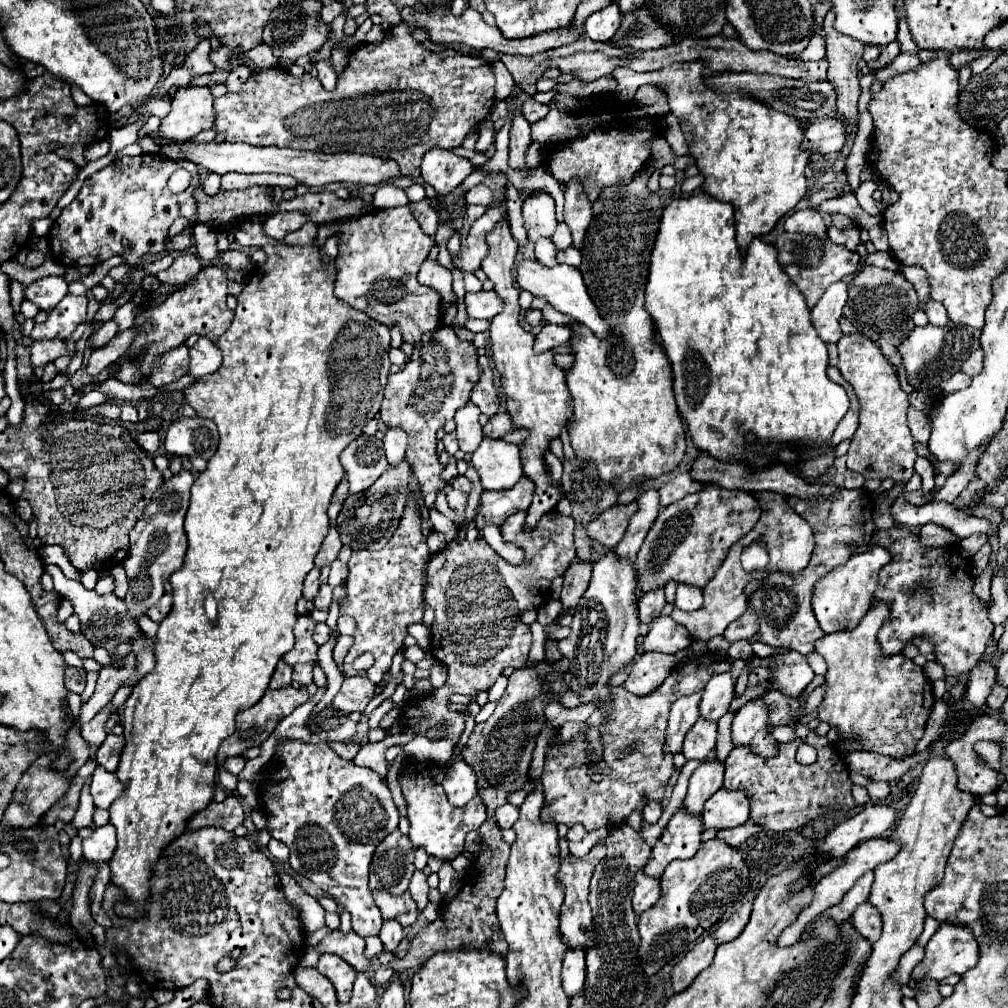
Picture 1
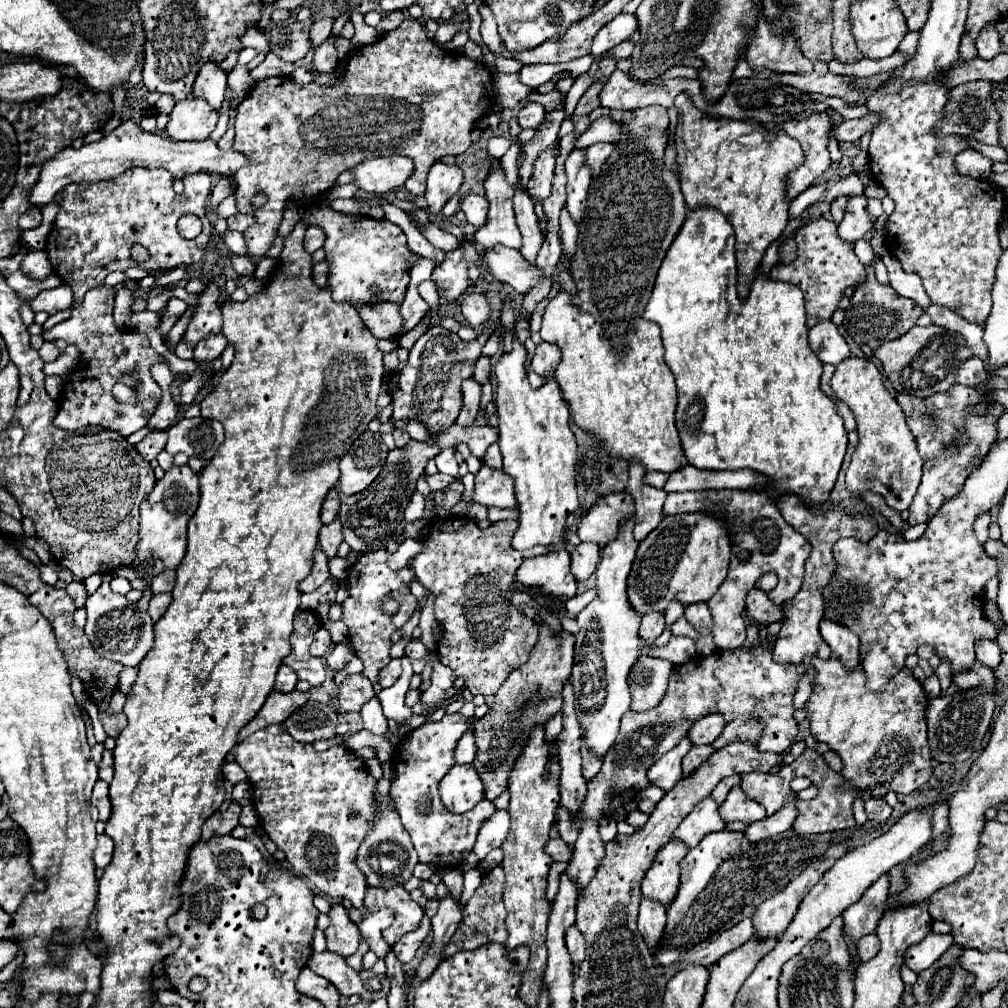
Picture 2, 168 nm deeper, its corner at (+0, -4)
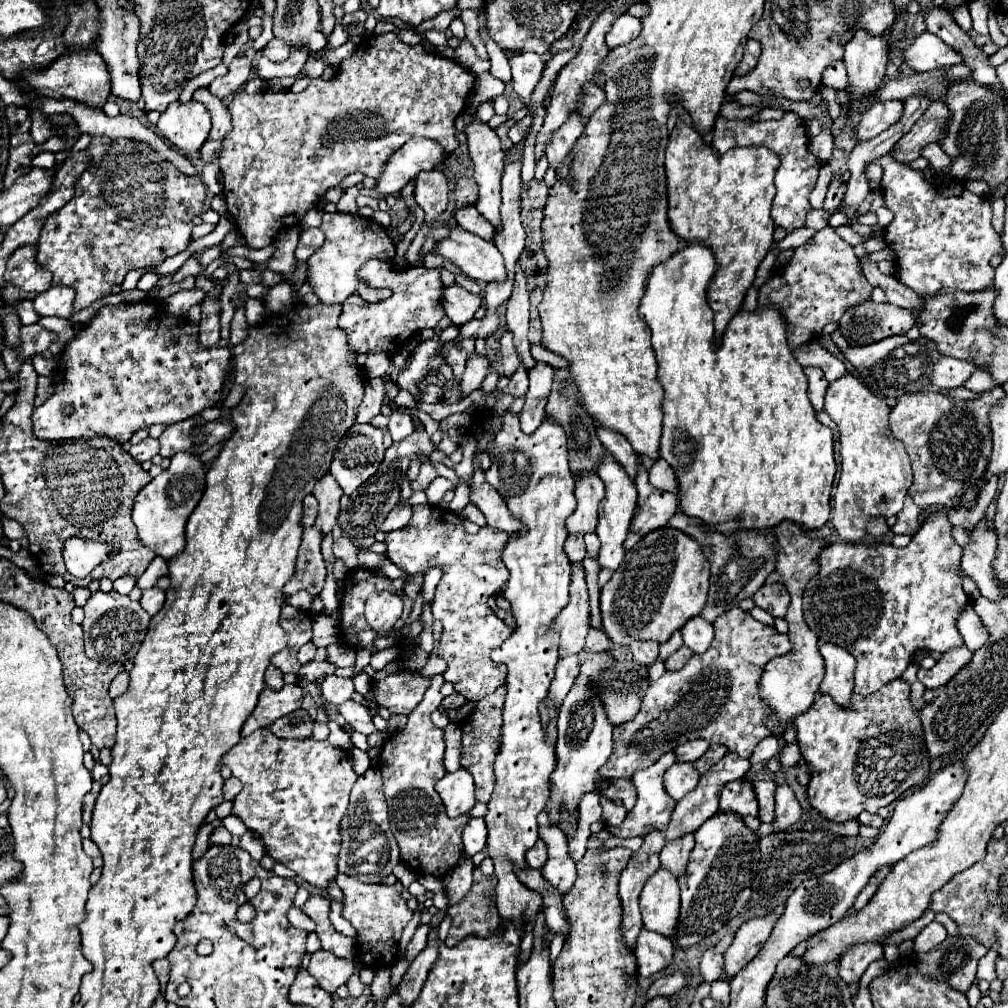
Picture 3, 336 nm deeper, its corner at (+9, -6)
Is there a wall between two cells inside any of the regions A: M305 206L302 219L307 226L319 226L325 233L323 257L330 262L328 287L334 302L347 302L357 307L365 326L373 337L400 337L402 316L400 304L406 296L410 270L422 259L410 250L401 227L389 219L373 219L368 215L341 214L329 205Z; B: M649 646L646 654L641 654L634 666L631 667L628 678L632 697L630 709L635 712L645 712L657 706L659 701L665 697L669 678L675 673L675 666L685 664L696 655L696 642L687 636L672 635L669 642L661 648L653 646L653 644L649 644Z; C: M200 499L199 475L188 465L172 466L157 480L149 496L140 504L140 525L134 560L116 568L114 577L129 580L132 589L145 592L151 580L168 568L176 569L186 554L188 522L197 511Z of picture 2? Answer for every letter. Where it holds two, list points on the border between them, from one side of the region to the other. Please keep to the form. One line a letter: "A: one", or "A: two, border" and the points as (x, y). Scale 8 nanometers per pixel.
A: two, border (399, 305), (384, 301), (381, 303), (357, 304), (355, 306)
B: two, border (646, 654), (668, 659), (674, 666)
C: one

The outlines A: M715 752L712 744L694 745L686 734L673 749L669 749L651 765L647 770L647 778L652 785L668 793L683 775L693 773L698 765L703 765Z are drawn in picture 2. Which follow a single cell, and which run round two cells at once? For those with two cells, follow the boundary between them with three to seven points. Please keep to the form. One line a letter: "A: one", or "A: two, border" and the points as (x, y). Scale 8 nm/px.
A: two, border (694, 745), (682, 758), (681, 771), (683, 774)

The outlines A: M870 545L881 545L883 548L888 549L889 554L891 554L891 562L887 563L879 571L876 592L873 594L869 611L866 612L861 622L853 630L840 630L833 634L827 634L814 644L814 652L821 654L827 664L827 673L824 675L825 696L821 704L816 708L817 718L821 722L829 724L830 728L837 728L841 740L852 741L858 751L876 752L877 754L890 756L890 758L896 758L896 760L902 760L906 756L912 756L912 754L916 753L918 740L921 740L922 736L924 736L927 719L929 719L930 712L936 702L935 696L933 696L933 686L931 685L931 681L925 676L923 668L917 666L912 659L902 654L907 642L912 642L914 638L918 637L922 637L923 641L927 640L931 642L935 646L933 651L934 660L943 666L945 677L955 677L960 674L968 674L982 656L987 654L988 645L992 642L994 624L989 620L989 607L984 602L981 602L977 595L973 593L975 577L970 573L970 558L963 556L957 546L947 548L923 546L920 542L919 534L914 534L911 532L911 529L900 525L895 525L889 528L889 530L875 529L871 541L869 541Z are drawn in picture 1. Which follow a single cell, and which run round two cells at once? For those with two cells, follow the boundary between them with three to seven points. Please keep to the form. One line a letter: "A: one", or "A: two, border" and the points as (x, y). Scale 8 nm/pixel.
A: two, border (870, 607), (879, 601), (889, 607), (877, 633), (878, 646), (885, 656), (901, 654)

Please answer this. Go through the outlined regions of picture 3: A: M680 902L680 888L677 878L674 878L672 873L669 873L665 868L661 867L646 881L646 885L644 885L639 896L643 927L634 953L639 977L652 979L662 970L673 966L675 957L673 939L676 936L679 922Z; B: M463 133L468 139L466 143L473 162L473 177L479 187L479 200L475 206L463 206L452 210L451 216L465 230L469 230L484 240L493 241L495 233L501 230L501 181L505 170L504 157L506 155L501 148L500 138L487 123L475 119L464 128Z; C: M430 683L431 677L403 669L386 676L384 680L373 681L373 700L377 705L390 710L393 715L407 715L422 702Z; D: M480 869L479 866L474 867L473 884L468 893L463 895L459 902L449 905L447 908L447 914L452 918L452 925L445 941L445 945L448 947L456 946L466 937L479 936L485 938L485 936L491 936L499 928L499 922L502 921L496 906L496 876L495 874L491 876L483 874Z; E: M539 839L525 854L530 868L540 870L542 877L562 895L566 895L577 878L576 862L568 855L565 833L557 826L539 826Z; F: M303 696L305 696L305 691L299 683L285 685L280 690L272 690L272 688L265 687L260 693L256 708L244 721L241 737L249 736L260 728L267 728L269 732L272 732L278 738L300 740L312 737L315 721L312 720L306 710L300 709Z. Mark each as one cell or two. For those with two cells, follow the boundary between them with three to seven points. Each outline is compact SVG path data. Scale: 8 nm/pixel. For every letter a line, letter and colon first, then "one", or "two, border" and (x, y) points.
A: two, border (643, 927), (658, 933), (672, 939)
B: two, border (475, 206), (486, 219), (497, 230)
C: one
D: one
E: two, border (539, 839), (543, 841), (547, 850), (547, 858), (539, 869)
F: two, border (299, 709), (279, 717), (266, 727)

